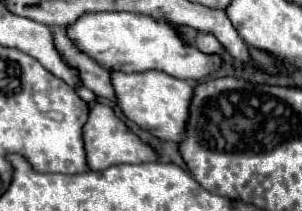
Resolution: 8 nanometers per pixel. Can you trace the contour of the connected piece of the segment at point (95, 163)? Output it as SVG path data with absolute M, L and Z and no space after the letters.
M96 104L90 110L88 122L82 128L82 140L86 150L86 162L90 170L102 170L110 168L114 164L140 164L140 162L154 162L156 152L148 146L144 146L138 136L134 136L116 116L116 112L106 104Z

